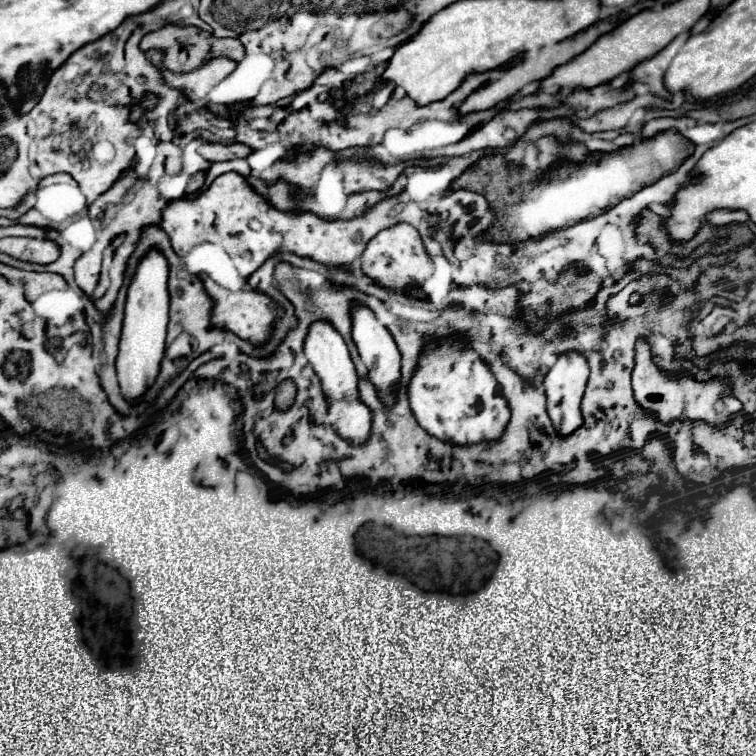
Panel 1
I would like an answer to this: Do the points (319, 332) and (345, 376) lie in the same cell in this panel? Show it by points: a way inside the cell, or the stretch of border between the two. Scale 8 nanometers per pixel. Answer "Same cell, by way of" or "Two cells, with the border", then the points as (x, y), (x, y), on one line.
Same cell, by way of (330, 354)

